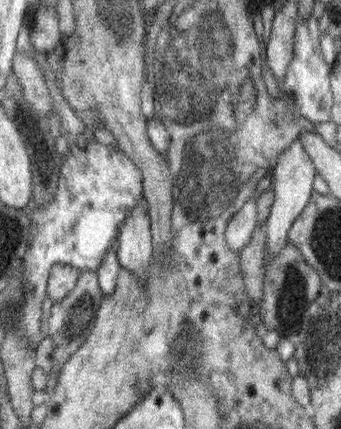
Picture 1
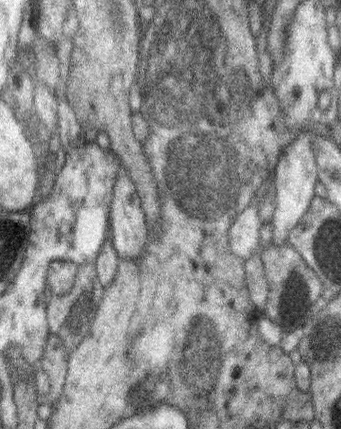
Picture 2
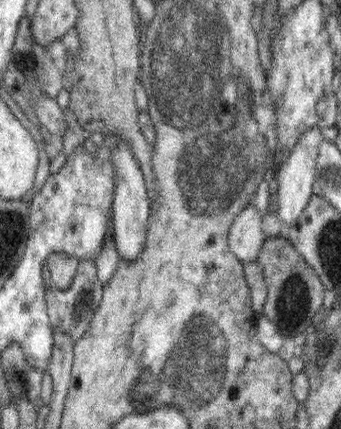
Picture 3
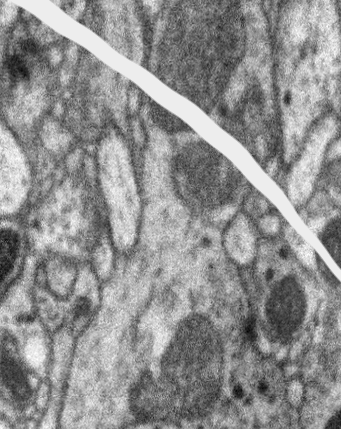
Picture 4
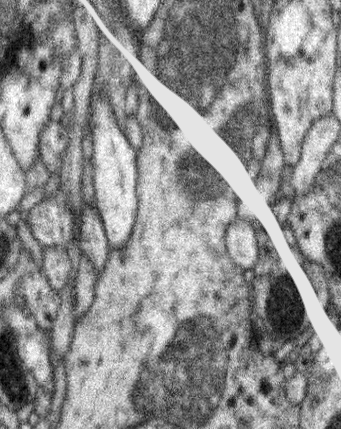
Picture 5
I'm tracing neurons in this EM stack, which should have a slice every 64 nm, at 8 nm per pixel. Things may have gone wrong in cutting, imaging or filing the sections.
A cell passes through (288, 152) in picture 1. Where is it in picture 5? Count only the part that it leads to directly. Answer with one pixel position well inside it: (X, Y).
(324, 134)

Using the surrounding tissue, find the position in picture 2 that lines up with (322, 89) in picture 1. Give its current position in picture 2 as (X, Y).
(326, 82)

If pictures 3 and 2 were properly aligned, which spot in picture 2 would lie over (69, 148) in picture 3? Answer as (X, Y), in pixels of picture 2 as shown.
(66, 153)

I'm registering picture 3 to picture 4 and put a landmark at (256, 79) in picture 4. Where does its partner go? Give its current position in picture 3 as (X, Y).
(246, 90)

